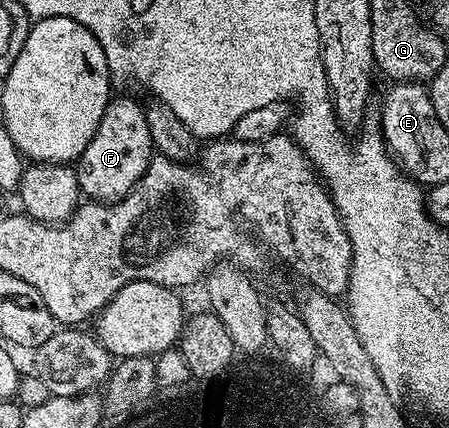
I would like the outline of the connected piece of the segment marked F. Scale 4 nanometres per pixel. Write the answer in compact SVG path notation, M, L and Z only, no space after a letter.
M127 96L112 99L101 126L97 126L97 134L93 134L93 142L85 146L74 165L80 193L95 202L118 202L145 174L152 159L153 145L144 105Z

